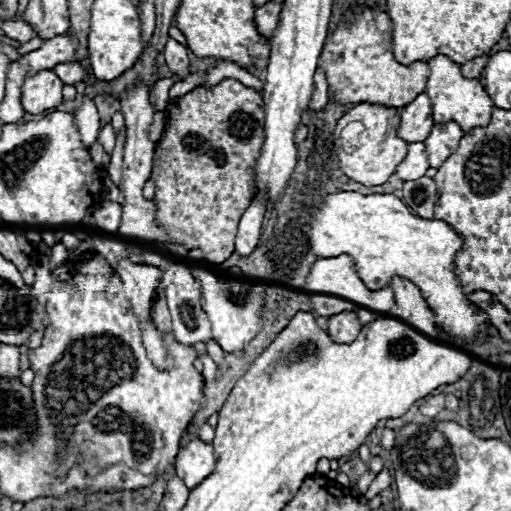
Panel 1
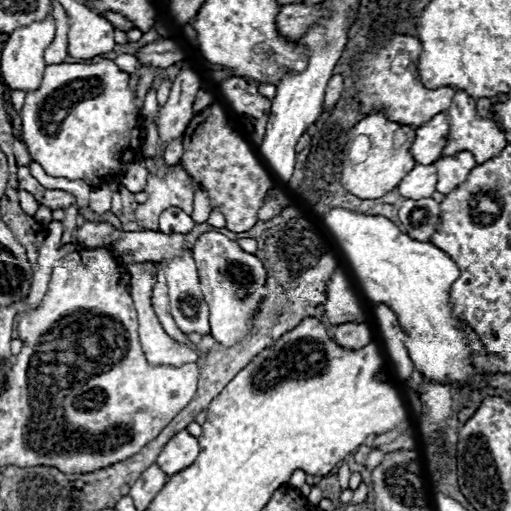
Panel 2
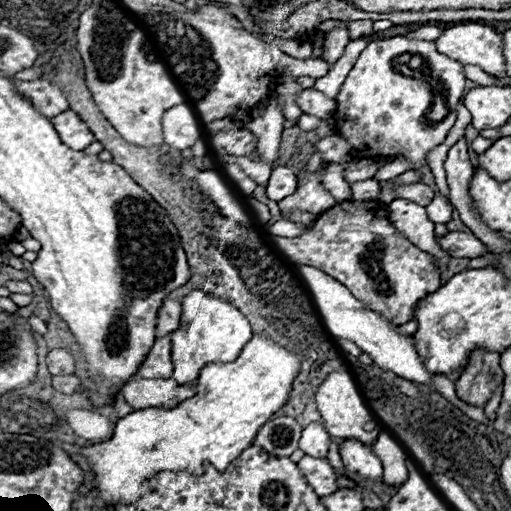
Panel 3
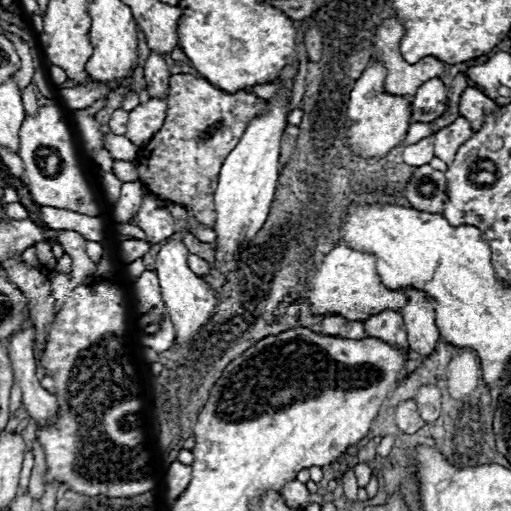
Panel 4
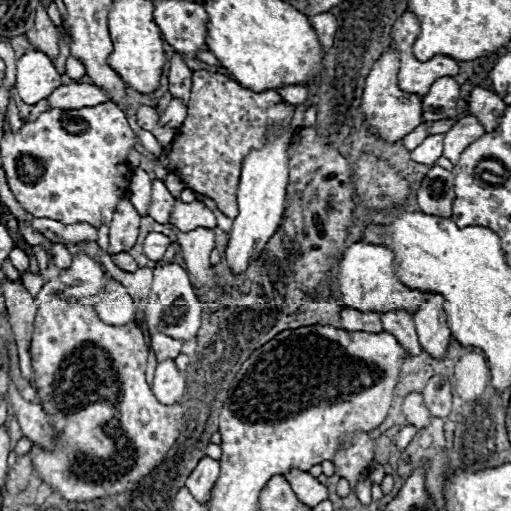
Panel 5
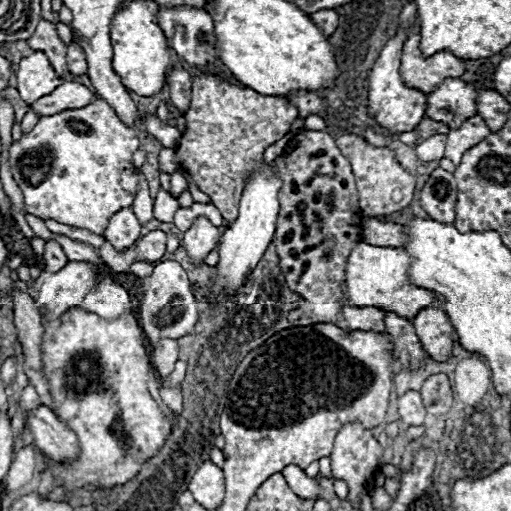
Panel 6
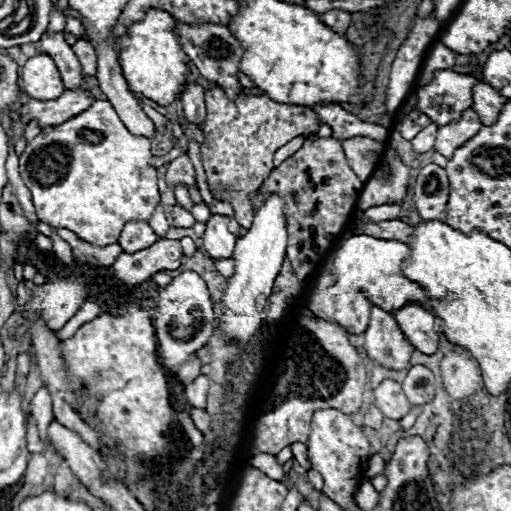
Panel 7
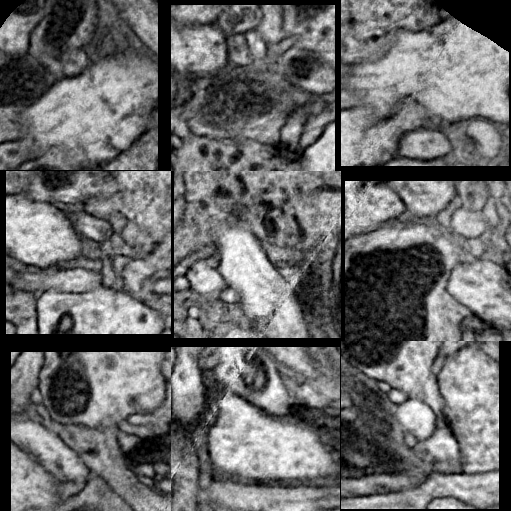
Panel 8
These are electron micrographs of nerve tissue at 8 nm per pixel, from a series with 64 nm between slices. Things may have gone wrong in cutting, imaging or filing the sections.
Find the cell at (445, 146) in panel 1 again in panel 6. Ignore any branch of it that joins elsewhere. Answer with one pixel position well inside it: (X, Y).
(460, 140)

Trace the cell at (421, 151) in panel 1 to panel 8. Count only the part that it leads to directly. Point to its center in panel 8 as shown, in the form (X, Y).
(259, 46)

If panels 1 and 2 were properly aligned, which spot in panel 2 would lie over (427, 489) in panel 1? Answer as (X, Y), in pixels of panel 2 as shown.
(404, 510)

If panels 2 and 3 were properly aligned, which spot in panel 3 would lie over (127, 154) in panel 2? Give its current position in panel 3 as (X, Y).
(363, 138)

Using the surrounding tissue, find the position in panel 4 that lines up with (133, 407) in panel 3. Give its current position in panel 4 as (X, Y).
(436, 334)

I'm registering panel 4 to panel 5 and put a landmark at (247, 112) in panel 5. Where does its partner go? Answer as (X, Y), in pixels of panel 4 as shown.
(228, 117)

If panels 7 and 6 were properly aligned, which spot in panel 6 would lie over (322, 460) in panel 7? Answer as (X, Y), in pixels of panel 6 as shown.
(345, 472)

